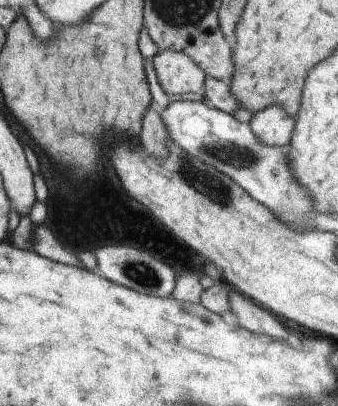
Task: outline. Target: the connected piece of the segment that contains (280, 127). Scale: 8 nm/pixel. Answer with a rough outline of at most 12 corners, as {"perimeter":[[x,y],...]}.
{"perimeter":[[281,104],[252,116],[250,126],[269,147],[290,144],[297,124]]}

